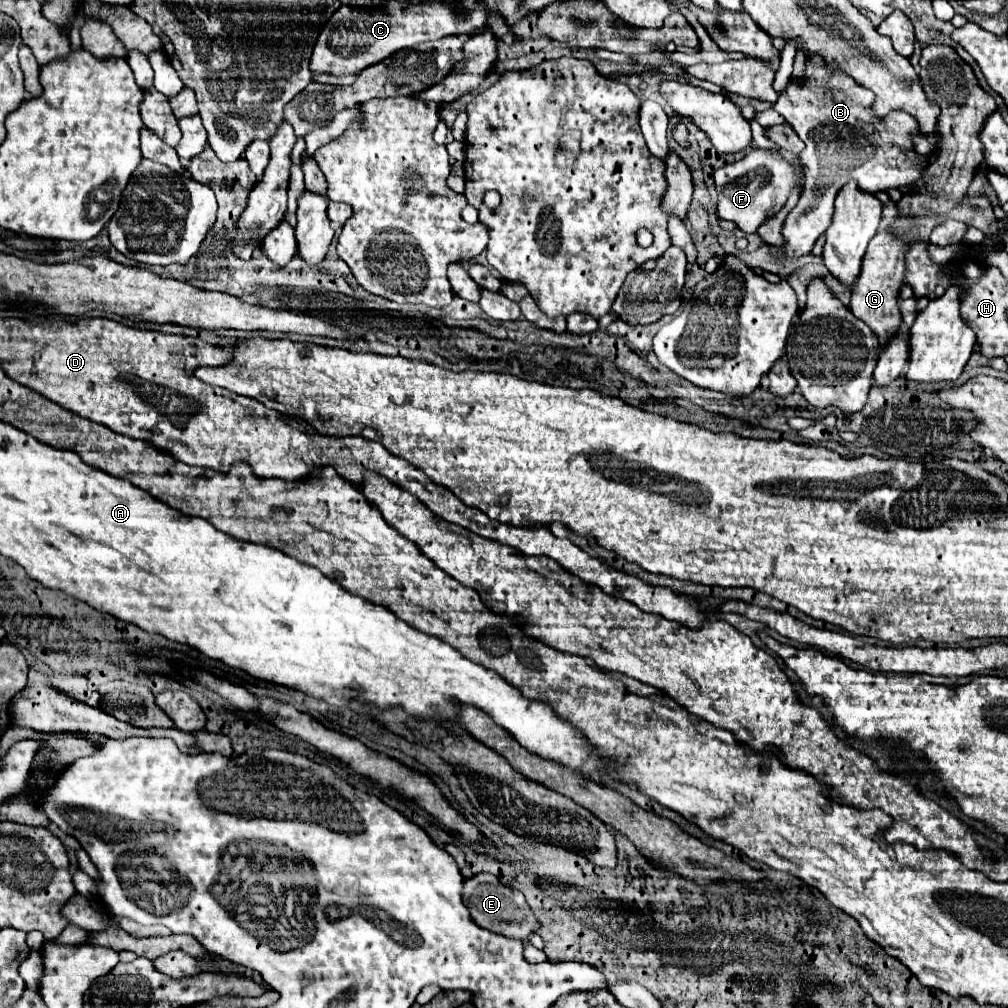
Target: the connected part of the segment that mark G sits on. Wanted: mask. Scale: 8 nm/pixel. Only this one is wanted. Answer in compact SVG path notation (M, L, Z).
M879 230L879 234L867 246L861 276L853 288L849 308L859 320L865 320L865 324L871 326L881 346L887 344L887 340L891 340L891 336L897 336L897 332L901 330L901 312L899 312L897 302L899 302L899 290L901 290L901 280L905 272L903 254L909 248L907 244L909 240L899 240L889 230Z

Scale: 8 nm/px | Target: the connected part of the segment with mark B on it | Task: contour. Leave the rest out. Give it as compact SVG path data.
M819 56L805 60L805 74L805 86L789 84L787 92L771 104L805 142L805 150L799 154L805 180L803 194L781 228L781 254L785 258L811 254L815 242L831 224L835 196L843 184L855 180L863 192L879 192L903 184L911 186L919 182L929 168L929 158L917 156L911 146L911 138L917 134L917 120L913 116L907 112L891 112L887 118L877 120L871 112L875 94L855 84L849 76L829 70Z

